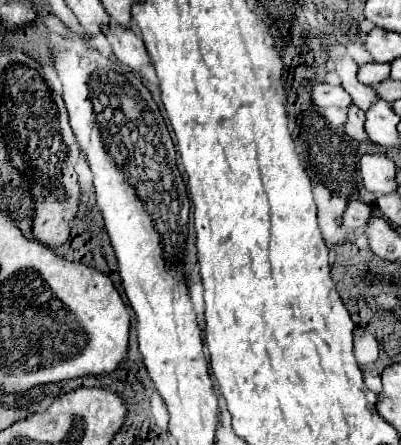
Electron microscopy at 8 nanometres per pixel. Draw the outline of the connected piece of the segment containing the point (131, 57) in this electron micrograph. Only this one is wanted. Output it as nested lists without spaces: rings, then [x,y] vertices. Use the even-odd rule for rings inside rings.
[[[109,22],[109,24],[105,24],[103,34],[109,40],[117,60],[127,64],[131,70],[139,72],[143,64],[149,64],[149,56],[145,52],[143,40],[141,40],[141,36],[135,34],[135,30],[121,26],[117,22]]]

